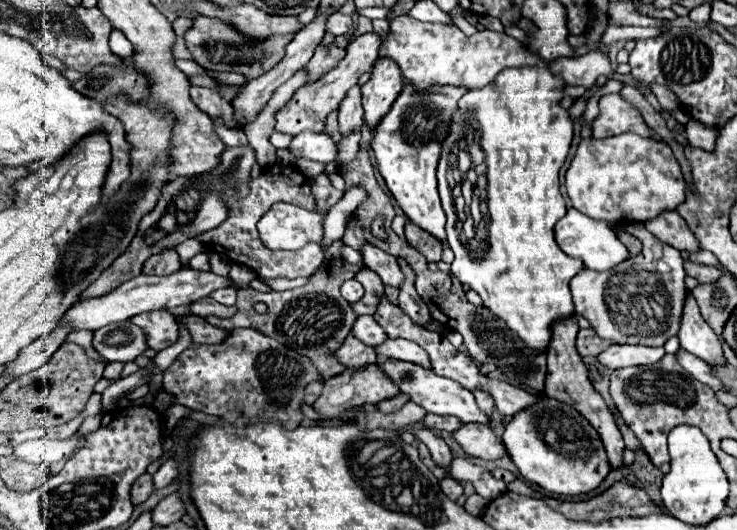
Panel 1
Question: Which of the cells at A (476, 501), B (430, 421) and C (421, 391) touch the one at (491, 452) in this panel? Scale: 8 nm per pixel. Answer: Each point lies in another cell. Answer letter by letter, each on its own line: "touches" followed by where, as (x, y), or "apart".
A: apart
B: touches (457, 429)
C: touches (477, 423)

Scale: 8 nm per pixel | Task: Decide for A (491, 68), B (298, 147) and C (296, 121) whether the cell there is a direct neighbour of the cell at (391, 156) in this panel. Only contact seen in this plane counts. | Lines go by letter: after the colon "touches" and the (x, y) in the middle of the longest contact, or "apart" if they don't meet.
A: touches (435, 86)
B: apart
C: apart

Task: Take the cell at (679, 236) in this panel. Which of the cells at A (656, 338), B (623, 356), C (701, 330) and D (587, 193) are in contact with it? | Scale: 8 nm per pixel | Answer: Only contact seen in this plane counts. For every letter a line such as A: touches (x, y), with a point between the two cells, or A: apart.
A: touches (665, 243)
B: apart
C: apart
D: touches (660, 215)

